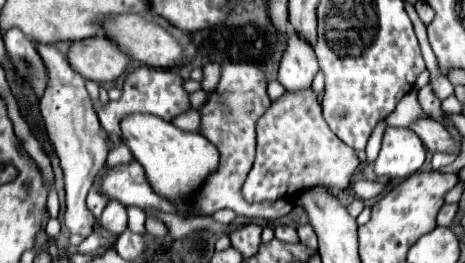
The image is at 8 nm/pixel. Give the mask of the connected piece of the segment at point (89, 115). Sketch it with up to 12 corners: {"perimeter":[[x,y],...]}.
{"perimeter":[[54,44],[40,116],[66,188],[64,224],[86,238],[86,194],[110,148],[84,78]]}

